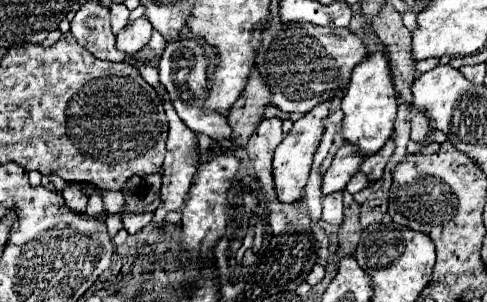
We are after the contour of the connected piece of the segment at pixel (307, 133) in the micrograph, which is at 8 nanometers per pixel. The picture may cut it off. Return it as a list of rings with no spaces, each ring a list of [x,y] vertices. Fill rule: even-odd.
[[[326,100],[324,104],[318,104],[316,108],[312,108],[312,112],[304,114],[300,120],[296,120],[292,130],[288,132],[288,136],[278,144],[278,148],[274,152],[274,180],[276,180],[276,194],[278,194],[280,202],[294,202],[294,200],[302,198],[304,186],[308,182],[308,174],[312,168],[312,158],[318,150],[318,144],[320,144],[324,128],[326,128],[324,124],[330,114],[330,104],[332,104],[332,100]]]

